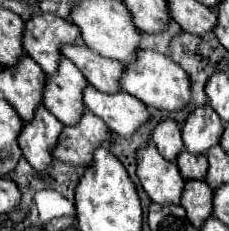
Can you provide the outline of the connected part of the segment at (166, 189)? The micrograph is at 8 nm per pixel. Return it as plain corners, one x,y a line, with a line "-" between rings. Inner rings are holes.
154,143
138,151
138,177
148,197
158,205
180,205
186,179
180,175
176,163
166,161

